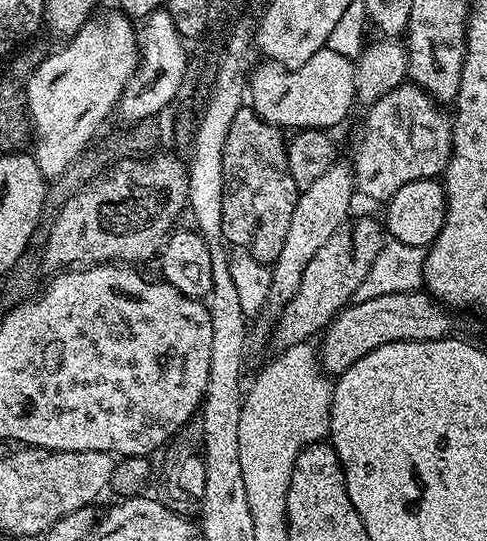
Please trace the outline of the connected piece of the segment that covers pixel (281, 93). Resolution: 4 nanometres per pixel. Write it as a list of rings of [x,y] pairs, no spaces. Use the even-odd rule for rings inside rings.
[[[327,46],[298,68],[285,69],[276,61],[269,60],[260,63],[262,64],[256,70],[254,68],[249,75],[248,98],[255,112],[276,127],[286,130],[332,130],[332,127],[345,120],[352,106],[356,104],[356,67],[353,59],[344,57]]]

